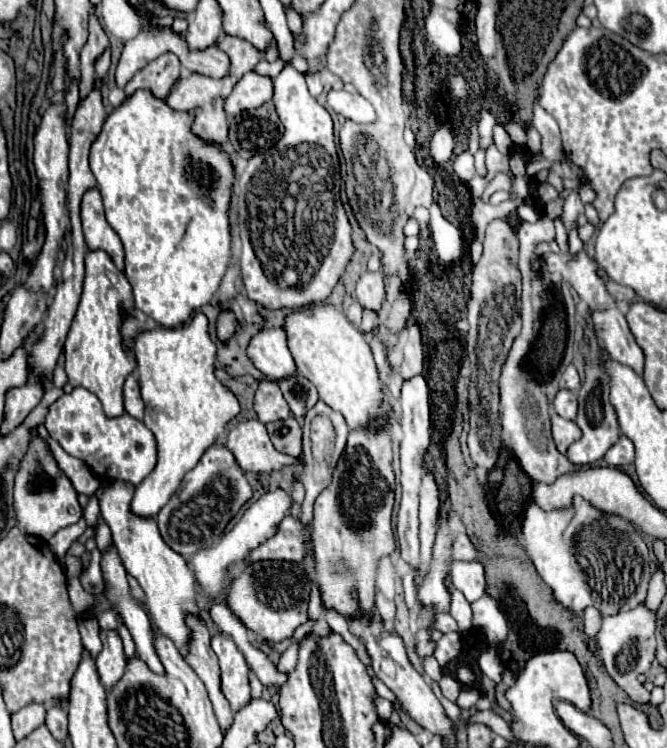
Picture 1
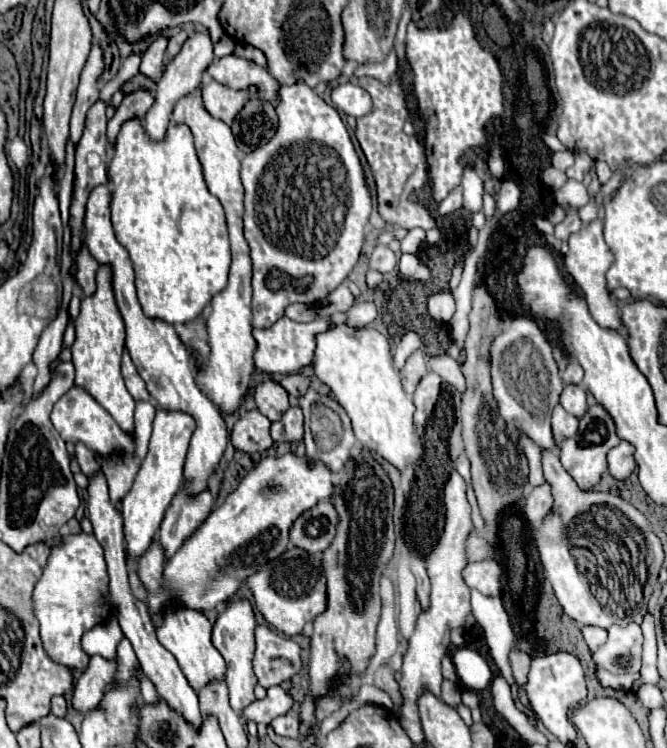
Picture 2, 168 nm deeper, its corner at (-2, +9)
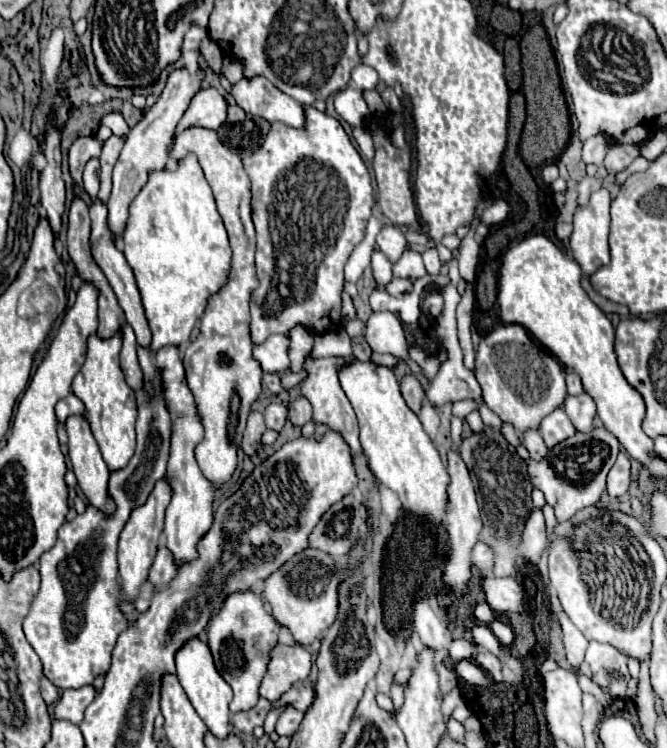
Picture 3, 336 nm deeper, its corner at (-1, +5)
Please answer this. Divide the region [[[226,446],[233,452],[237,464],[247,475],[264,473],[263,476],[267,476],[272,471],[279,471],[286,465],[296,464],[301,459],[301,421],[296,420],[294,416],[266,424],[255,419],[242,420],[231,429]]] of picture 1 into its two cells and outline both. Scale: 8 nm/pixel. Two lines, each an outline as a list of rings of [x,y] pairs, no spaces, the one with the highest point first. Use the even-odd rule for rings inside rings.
[[[288,417],[280,421],[266,423],[271,443],[276,451],[290,457],[301,459],[302,456],[302,426],[296,417]]]
[[[255,419],[242,420],[236,424],[227,437],[226,446],[233,452],[241,470],[249,476],[251,473],[264,473],[263,476],[267,476],[300,460],[276,451],[266,424]]]

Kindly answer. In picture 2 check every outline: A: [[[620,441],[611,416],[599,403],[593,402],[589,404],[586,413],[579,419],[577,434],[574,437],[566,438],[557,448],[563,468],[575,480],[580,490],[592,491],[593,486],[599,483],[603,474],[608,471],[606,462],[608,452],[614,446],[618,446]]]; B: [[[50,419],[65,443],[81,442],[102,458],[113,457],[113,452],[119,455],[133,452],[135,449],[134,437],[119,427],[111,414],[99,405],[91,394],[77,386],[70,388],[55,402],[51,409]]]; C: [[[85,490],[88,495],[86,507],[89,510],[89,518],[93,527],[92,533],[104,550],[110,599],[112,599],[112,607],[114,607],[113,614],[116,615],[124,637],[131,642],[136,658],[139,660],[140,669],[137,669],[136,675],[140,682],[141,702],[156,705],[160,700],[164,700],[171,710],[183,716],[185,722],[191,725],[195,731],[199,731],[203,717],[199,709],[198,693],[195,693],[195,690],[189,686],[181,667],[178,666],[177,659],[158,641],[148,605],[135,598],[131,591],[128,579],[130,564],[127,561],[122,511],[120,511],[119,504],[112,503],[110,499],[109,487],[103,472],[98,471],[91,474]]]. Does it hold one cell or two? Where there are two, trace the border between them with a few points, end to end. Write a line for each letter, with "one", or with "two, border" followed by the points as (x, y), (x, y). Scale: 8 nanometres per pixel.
A: one
B: one
C: two, border (140, 668), (142, 673), (152, 683), (160, 699)

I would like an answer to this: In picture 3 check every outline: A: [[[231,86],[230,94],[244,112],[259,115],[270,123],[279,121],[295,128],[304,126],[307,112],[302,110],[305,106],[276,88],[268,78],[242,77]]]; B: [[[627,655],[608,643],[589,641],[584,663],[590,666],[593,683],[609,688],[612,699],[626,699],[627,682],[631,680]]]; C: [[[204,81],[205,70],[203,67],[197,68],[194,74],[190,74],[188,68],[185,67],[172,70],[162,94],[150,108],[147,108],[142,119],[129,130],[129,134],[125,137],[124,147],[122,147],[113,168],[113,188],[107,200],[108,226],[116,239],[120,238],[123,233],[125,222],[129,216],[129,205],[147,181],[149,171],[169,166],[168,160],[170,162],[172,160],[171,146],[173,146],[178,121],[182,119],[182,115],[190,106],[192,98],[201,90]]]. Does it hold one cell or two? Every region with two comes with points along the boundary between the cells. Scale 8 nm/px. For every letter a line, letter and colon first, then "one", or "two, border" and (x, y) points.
A: one
B: one
C: one

